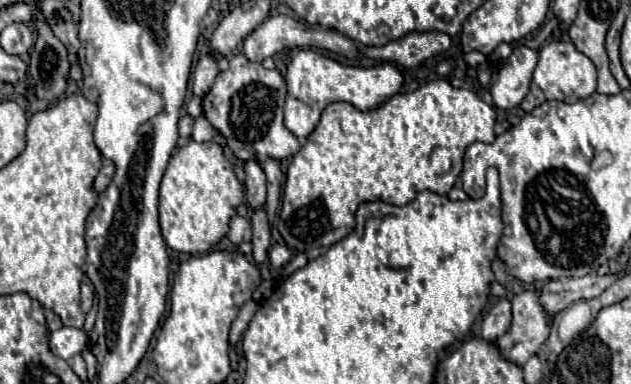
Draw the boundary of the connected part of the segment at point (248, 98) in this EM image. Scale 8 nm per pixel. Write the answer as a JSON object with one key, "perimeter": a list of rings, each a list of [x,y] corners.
{"perimeter":[[[237,54],[231,58],[229,68],[217,74],[211,90],[203,98],[203,114],[227,138],[233,156],[239,160],[257,158],[263,162],[269,156],[285,160],[301,148],[299,140],[283,124],[285,94],[285,80],[277,70],[267,70]]]}

